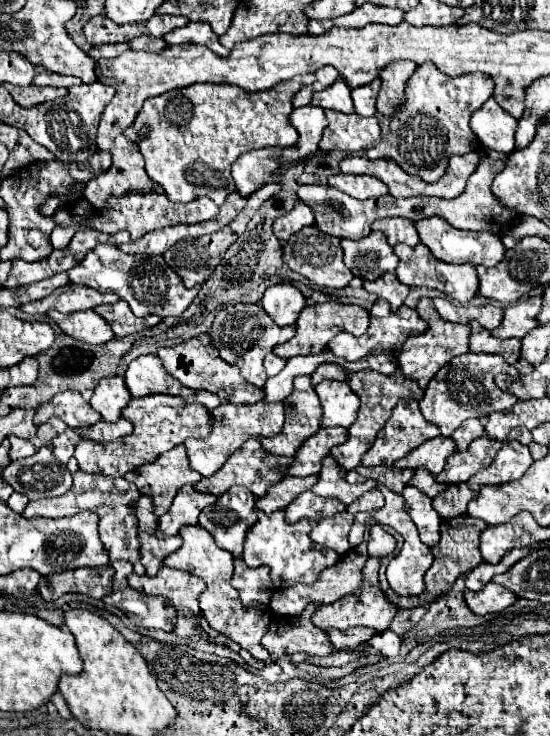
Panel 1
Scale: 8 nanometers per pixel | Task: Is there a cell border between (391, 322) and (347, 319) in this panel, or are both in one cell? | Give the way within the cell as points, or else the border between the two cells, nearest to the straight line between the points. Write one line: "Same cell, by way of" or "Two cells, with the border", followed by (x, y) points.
Two cells, with the border (327, 350), (329, 341), (342, 332), (350, 333), (355, 337), (364, 335), (370, 325), (368, 309)

